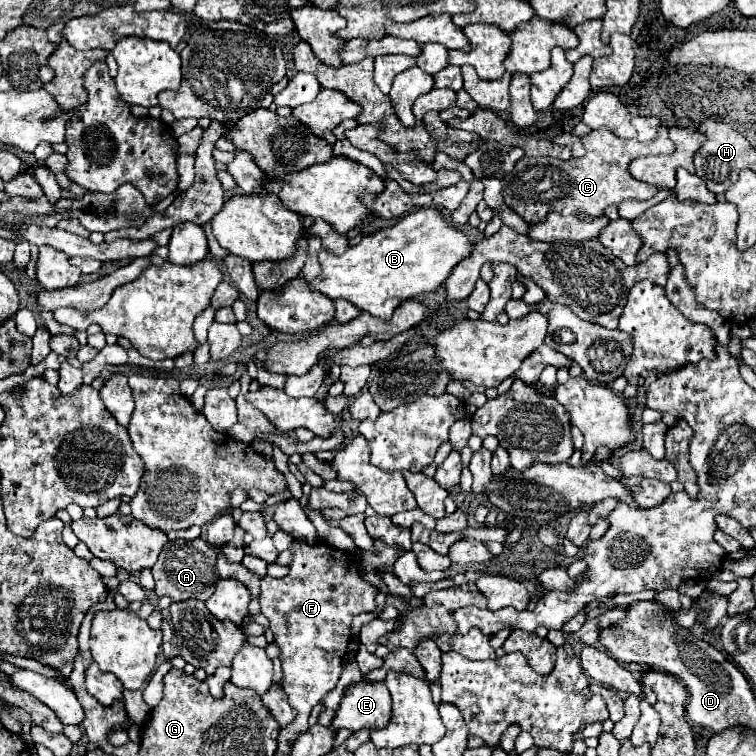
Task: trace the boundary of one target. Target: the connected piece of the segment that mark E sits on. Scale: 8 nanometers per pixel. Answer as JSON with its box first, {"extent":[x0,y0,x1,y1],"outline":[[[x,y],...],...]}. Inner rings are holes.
{"extent":[333,681,391,731],"outline":[[[361,681],[347,689],[333,727],[343,727],[349,731],[361,729],[383,729],[391,717],[391,697],[385,683]]]}

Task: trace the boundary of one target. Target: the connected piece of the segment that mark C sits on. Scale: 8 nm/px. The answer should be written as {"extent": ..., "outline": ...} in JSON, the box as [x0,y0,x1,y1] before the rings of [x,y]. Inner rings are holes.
{"extent":[503,125,675,223],"outline":[[[667,125],[659,129],[657,139],[639,143],[637,139],[619,139],[609,129],[597,129],[581,137],[585,147],[585,155],[579,159],[519,159],[513,173],[503,181],[503,201],[511,207],[517,215],[521,215],[527,223],[545,221],[547,213],[563,213],[563,215],[579,215],[585,213],[589,217],[601,217],[607,205],[619,205],[625,199],[651,199],[659,189],[653,185],[635,181],[627,167],[633,159],[643,155],[663,155],[673,153],[675,145],[669,139]]]}

